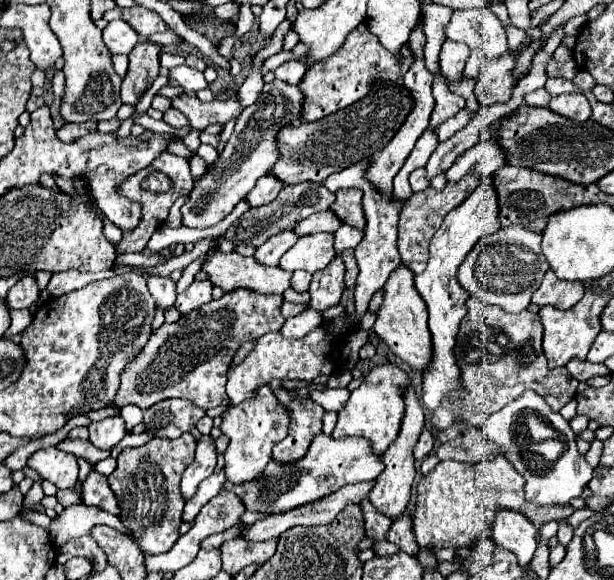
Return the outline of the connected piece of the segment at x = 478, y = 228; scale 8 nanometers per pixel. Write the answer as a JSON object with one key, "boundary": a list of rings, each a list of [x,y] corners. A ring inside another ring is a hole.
{"boundary":[[[493,175],[481,177],[479,187],[449,215],[445,217],[443,225],[437,229],[437,233],[431,239],[431,255],[427,259],[427,267],[423,273],[415,275],[415,287],[419,295],[423,297],[427,309],[429,309],[429,329],[433,335],[433,359],[429,363],[429,373],[423,377],[423,403],[427,409],[437,409],[441,405],[441,399],[451,391],[459,389],[459,367],[455,365],[453,347],[455,337],[459,331],[459,323],[467,313],[465,301],[469,299],[469,293],[461,289],[455,273],[457,267],[463,263],[467,253],[473,249],[473,245],[489,233],[499,231],[499,207],[497,207],[497,191],[493,185]]]}

